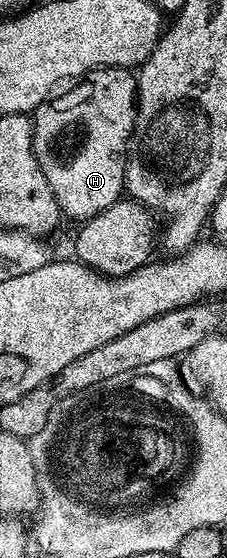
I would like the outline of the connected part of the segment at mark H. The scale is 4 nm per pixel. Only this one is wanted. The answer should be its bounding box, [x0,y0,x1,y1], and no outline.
[31,66,137,220]

